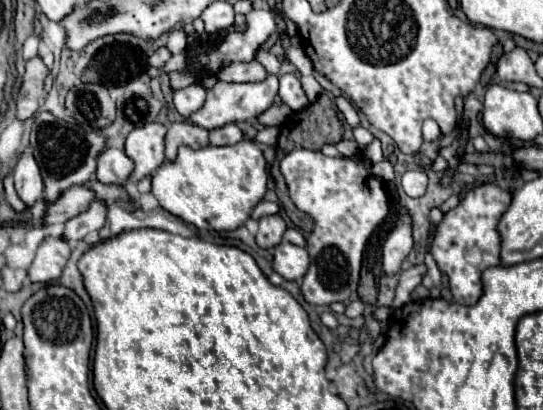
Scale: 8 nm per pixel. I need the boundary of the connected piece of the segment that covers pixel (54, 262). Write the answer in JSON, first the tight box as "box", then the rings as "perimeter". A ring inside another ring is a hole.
{"box":[29,236,71,284],"perimeter":[[[49,236],[45,238],[35,254],[35,260],[29,268],[29,278],[31,282],[43,282],[49,284],[53,280],[57,280],[61,276],[61,270],[65,266],[65,262],[71,256],[71,248],[65,242],[65,238],[55,238]]]}

